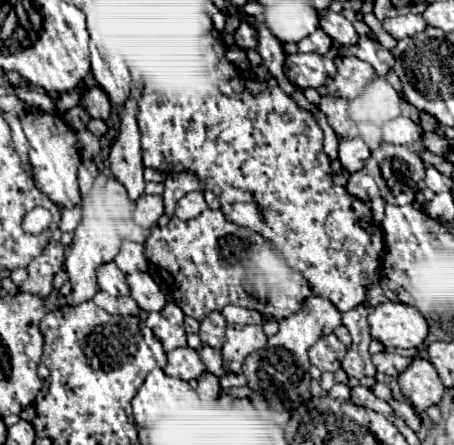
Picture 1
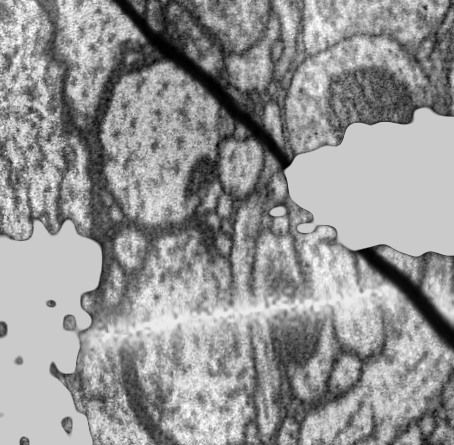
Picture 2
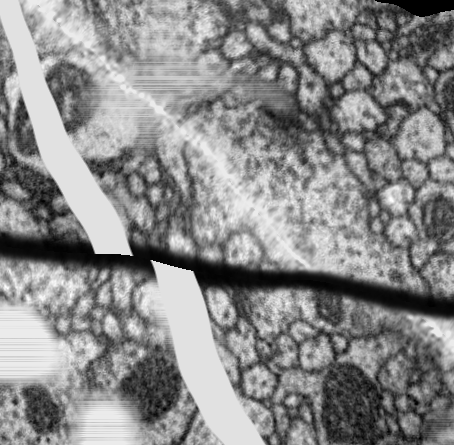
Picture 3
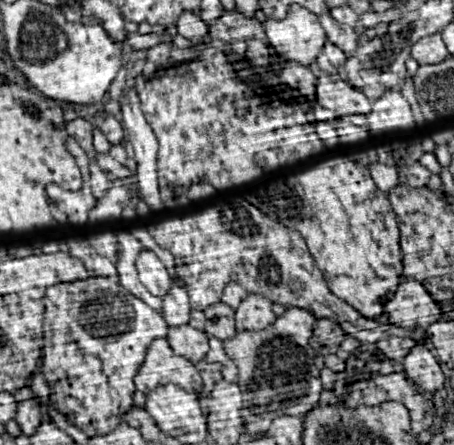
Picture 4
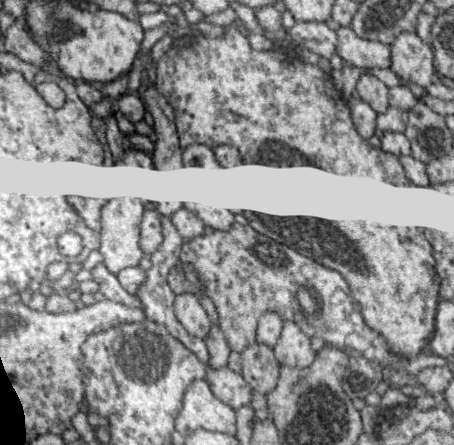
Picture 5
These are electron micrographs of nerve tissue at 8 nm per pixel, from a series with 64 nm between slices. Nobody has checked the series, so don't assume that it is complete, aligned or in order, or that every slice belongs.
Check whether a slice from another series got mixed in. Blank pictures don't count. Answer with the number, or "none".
2

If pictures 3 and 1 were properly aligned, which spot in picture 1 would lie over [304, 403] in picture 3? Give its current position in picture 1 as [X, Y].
[232, 386]

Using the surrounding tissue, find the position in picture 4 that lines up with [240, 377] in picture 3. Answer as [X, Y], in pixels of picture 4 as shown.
[169, 336]

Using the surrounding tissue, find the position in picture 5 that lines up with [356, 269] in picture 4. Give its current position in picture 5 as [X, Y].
[392, 295]

